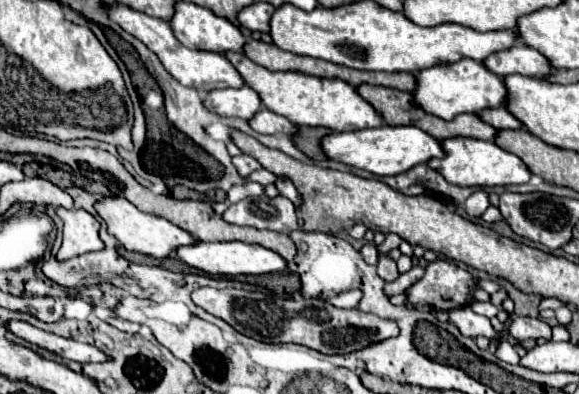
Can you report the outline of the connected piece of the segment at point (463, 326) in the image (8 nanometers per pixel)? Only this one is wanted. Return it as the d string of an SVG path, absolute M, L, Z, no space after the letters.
M456 308L450 310L450 322L454 326L458 326L458 330L464 336L488 336L494 338L498 336L498 332L494 330L494 326L490 324L490 320L486 316L480 316L476 312L472 312L470 308Z

